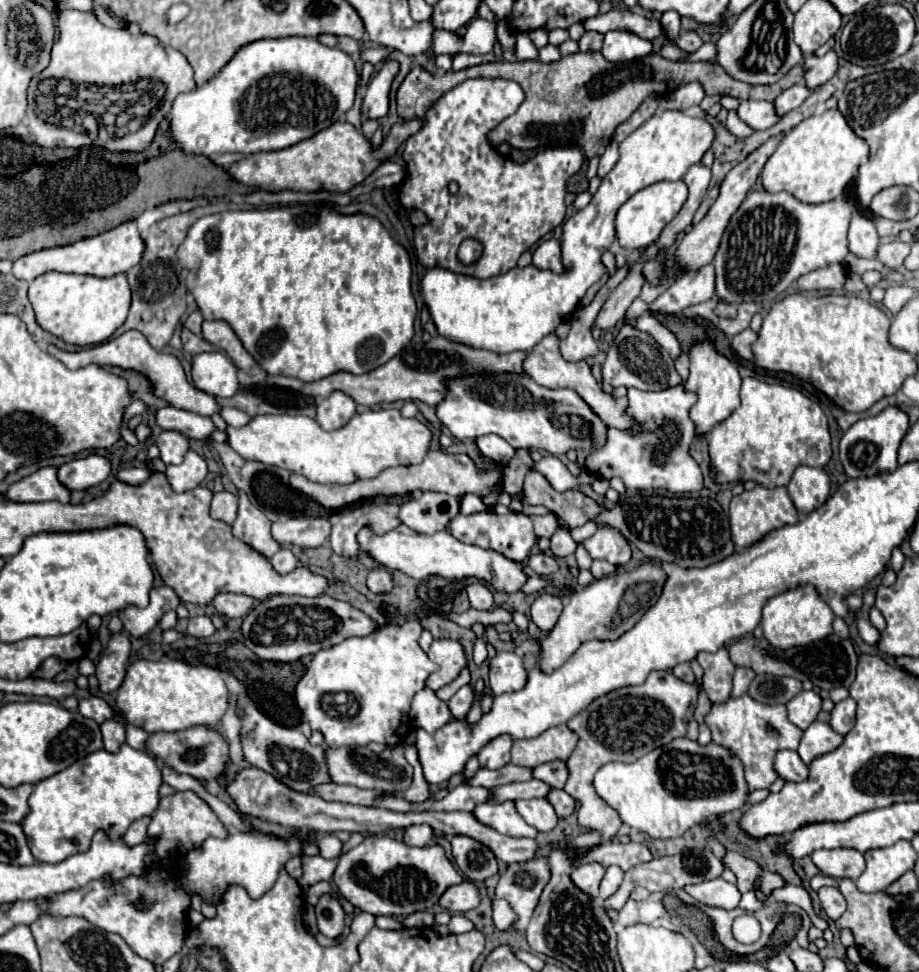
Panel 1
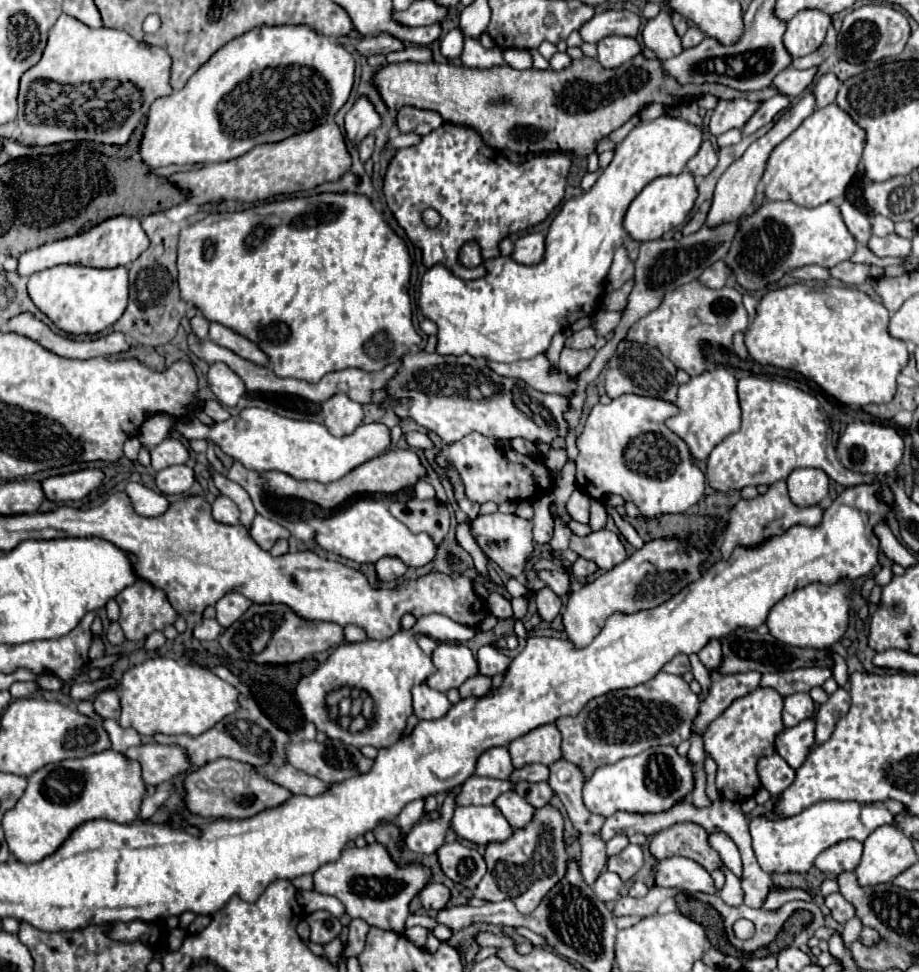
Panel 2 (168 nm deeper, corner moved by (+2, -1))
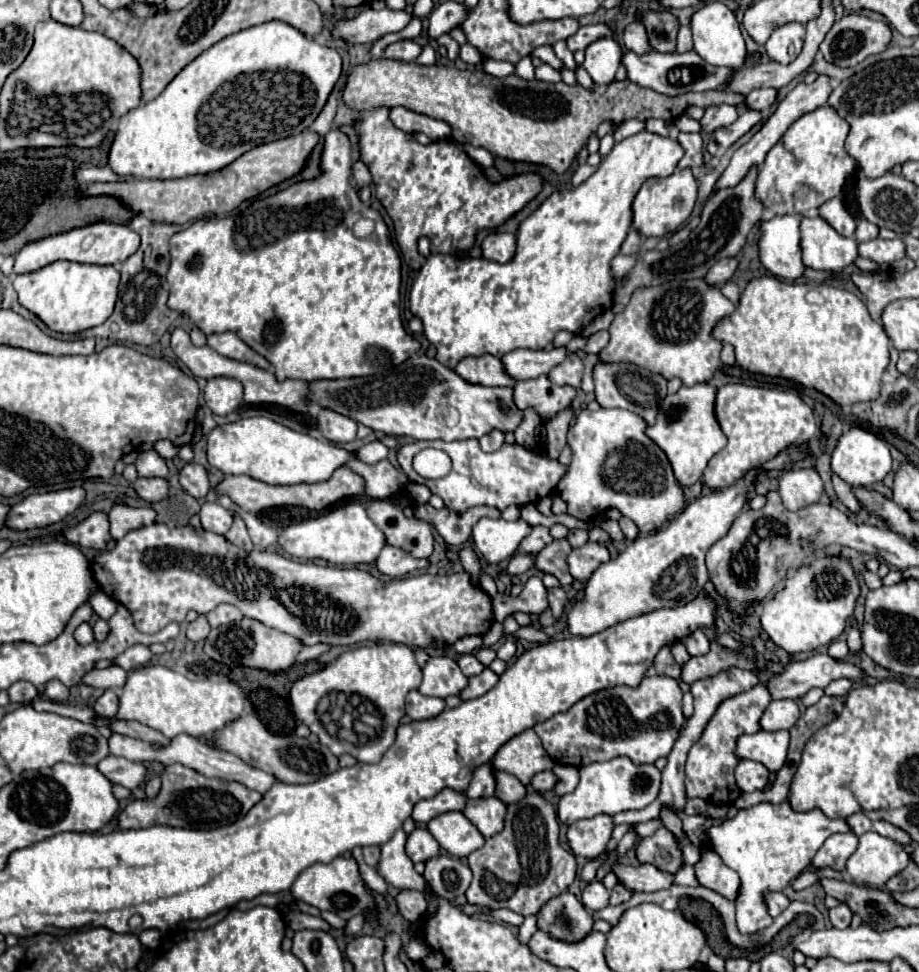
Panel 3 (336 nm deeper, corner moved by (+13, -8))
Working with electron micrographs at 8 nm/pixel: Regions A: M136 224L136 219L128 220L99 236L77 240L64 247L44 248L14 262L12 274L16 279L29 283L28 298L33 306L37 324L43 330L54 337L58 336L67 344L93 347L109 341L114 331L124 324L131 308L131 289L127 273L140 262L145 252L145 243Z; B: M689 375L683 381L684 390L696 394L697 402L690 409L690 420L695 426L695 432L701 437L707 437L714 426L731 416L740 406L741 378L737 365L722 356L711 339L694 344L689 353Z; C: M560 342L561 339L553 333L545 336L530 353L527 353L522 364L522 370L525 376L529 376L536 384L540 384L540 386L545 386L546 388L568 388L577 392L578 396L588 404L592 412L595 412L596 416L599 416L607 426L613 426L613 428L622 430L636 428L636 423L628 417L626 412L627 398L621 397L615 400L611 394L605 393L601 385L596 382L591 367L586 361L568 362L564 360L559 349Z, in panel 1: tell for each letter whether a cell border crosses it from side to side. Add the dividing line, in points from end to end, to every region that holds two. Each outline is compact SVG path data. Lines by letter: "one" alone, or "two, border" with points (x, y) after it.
A: two, border (126, 273), (97, 277), (91, 274), (50, 270), (40, 273), (29, 283)
B: one
C: one

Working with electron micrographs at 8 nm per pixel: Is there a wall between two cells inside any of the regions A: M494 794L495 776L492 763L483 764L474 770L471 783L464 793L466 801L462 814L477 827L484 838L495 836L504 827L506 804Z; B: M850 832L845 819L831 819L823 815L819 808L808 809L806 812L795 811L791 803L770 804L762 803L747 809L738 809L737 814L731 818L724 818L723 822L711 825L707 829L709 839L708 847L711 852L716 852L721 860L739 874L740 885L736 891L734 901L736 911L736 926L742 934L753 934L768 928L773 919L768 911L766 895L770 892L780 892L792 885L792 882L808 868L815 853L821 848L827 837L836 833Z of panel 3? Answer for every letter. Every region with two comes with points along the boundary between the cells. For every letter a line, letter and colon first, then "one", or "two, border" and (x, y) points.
A: two, border (493, 795), (485, 798), (466, 799)
B: one

